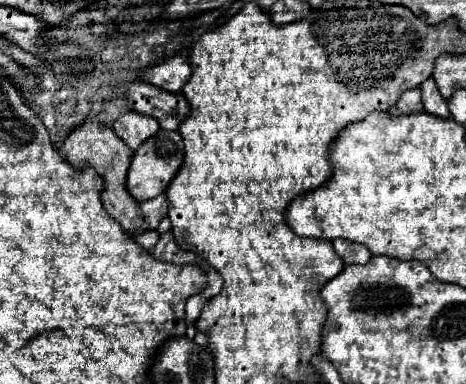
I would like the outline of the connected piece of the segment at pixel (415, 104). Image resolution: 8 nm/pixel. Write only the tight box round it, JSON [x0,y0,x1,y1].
[391,89,423,115]

